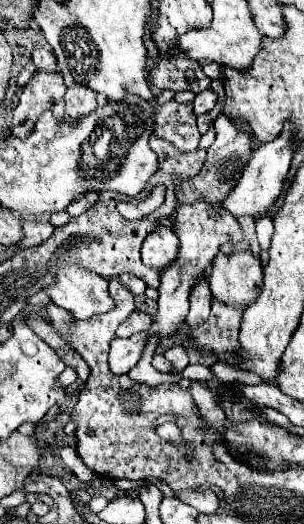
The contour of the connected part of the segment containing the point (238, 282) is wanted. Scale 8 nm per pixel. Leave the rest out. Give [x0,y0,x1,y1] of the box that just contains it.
[209,250,261,308]

